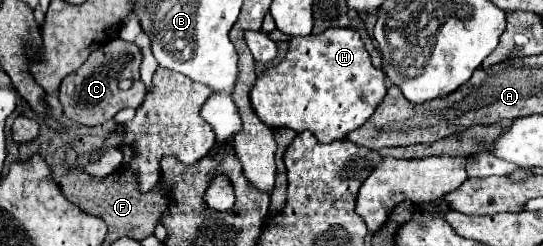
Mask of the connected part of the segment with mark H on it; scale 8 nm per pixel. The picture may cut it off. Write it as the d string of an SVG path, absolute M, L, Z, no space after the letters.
M331 27L319 35L293 37L285 59L257 77L251 103L271 129L291 127L297 133L309 129L321 143L329 143L363 125L385 91L385 73L373 67L359 33L351 27Z

